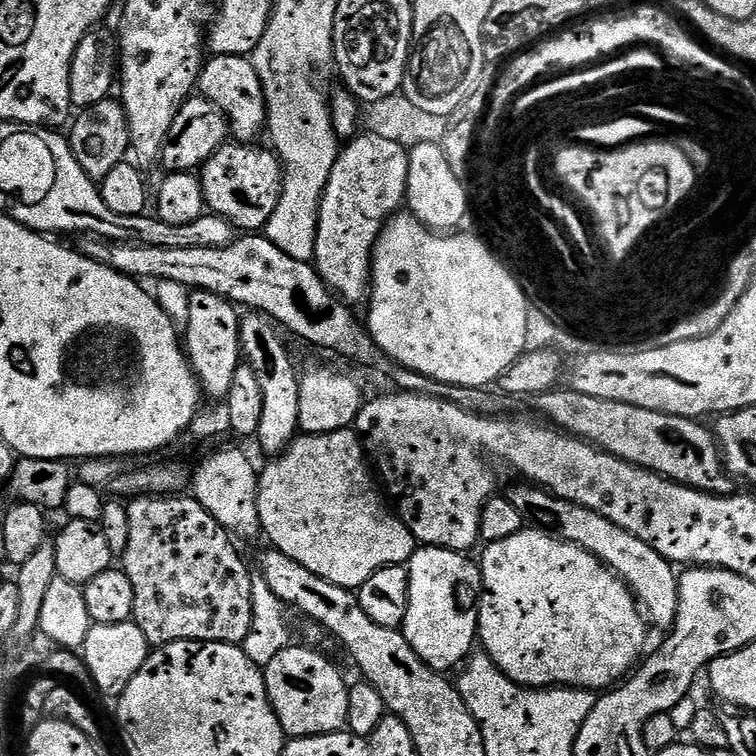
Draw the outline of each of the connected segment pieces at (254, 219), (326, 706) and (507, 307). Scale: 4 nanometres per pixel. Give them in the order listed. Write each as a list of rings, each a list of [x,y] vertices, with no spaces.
[[[225,142],[224,145],[221,146],[221,148],[219,148],[210,159],[205,161],[198,172],[200,195],[204,197],[204,203],[206,205],[207,211],[209,213],[221,216],[222,218],[226,218],[228,221],[230,221],[230,223],[232,223],[233,228],[244,234],[259,233],[261,229],[263,229],[264,225],[268,223],[268,218],[274,210],[274,206],[276,205],[276,199],[278,199],[280,196],[280,185],[282,183],[282,165],[280,163],[279,156],[277,156],[275,152],[269,150],[267,147],[264,147],[265,149],[252,147],[256,146],[247,146],[236,142]]]
[[[283,648],[263,669],[263,674],[268,700],[289,737],[324,736],[327,732],[341,731],[347,725],[349,681],[344,681],[343,674],[322,653],[315,652],[312,648]]]
[[[411,214],[389,219],[372,247],[366,331],[372,343],[401,368],[443,384],[484,390],[487,384],[497,383],[529,347],[530,305],[508,267],[479,235],[456,235],[460,234],[441,234],[419,224]]]

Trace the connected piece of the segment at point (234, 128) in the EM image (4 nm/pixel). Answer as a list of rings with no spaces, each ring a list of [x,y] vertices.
[[[212,56],[211,59],[201,67],[200,79],[198,81],[199,95],[203,96],[212,104],[212,107],[224,117],[227,131],[231,139],[236,142],[252,142],[256,135],[261,135],[266,124],[266,113],[264,110],[264,91],[260,85],[258,74],[254,70],[251,59],[247,56]]]

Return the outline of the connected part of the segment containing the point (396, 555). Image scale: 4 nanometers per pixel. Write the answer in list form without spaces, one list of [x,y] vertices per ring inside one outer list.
[[[355,431],[327,432],[321,436],[297,435],[279,456],[267,463],[259,473],[256,498],[263,535],[268,535],[272,543],[269,545],[275,551],[306,566],[306,570],[318,578],[349,590],[358,590],[362,582],[380,568],[388,568],[392,564],[407,565],[418,542],[399,515],[387,503],[384,505],[380,501],[376,493],[377,481],[370,471],[364,445]]]

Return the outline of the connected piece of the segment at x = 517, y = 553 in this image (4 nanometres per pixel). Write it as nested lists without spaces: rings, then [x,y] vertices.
[[[526,526],[518,534],[510,534],[510,538],[491,541],[485,547],[488,549],[478,556],[482,585],[478,601],[479,643],[484,643],[487,656],[523,688],[611,689],[645,655],[644,643],[649,631],[645,617],[627,584],[605,568],[598,557],[577,544],[548,535],[552,534],[536,526]]]

